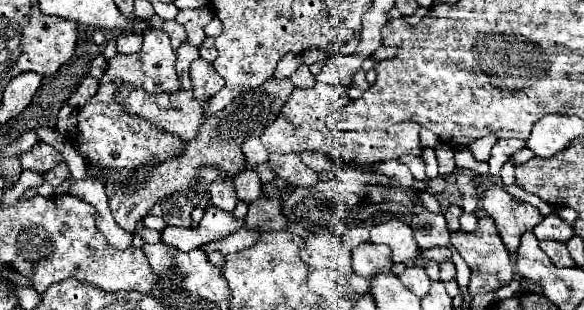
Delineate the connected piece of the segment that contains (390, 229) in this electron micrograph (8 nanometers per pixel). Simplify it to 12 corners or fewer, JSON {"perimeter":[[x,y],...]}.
{"perimeter":[[389,219],[371,229],[371,241],[391,249],[393,263],[417,257],[407,223]]}

